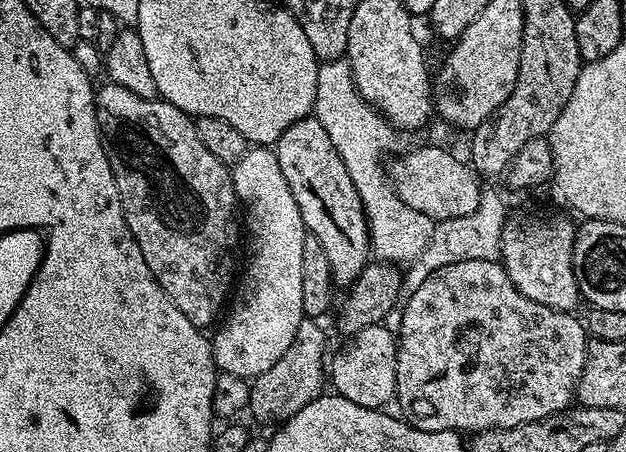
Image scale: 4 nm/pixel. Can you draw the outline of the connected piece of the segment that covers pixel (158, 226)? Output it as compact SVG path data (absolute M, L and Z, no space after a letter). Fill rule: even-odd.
M104 83L103 86L98 86L95 95L95 118L99 124L103 147L107 150L107 158L109 159L109 167L113 171L113 179L117 183L117 195L121 195L123 218L137 243L137 247L141 247L141 255L145 255L145 263L149 263L149 271L153 271L153 279L157 279L157 283L163 288L165 295L169 295L169 299L175 304L177 311L181 311L181 315L185 315L185 319L189 319L200 327L207 327L207 324L215 316L217 316L216 318L220 316L221 310L224 308L225 302L233 289L231 276L234 273L236 276L237 273L237 265L235 269L235 248L239 245L241 225L240 222L239 225L235 222L237 198L235 188L231 182L231 169L222 165L217 159L213 159L213 155L209 155L205 143L201 143L201 139L197 139L194 120L188 114L182 113L180 109L173 107L169 102L162 99L145 99L141 95L133 95L133 91L125 91L125 87L120 85Z

